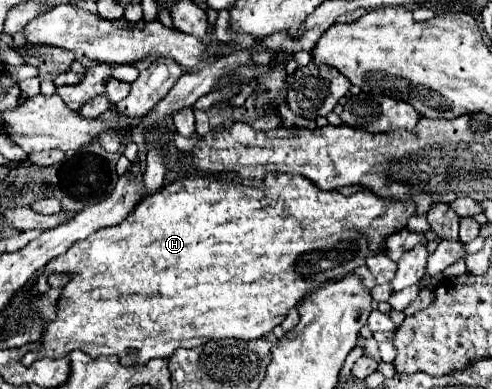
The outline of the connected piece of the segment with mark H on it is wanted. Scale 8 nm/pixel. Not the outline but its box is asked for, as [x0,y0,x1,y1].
[23,175,415,365]

